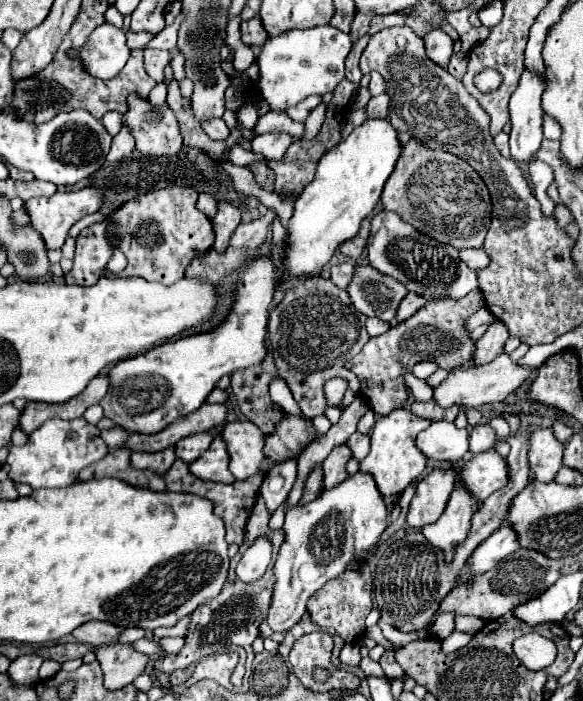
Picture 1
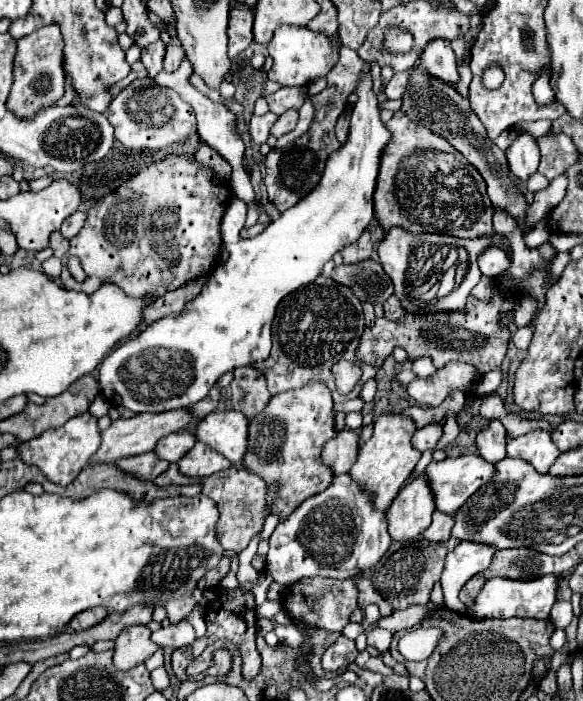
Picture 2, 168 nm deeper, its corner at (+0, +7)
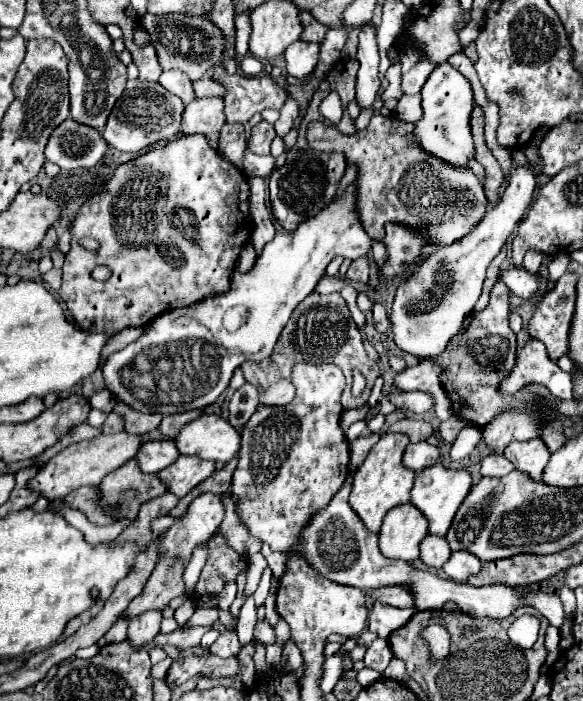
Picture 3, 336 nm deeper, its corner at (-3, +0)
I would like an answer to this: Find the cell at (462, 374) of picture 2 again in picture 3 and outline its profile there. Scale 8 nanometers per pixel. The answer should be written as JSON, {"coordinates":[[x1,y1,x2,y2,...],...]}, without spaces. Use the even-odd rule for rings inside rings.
{"coordinates":[[400,392,392,396,392,402,396,408,418,416,424,416,434,408,434,398,426,392]]}

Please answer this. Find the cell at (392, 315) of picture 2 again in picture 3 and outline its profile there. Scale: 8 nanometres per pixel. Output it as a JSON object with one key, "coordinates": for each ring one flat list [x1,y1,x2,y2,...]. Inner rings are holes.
{"coordinates":[[374,304,374,320,376,320,376,330,378,332,386,332,390,328,390,318,388,312,384,308,384,304]]}

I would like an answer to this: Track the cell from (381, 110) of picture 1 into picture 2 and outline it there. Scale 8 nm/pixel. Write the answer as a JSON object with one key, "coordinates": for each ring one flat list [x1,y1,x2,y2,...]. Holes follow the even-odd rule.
{"coordinates":[[411,69,409,71,401,71,401,73,395,73,393,75,393,79,389,81,389,85,387,85,387,89,385,89,385,95,387,95,387,99,399,99,405,91,407,91,407,85,409,85,409,81,411,81]]}

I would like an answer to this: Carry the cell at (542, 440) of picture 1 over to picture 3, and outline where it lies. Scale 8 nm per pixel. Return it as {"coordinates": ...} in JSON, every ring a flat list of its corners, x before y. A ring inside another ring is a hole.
{"coordinates":[[542,438,512,442,506,446,504,456,514,464,514,468,532,476,532,480,542,480,544,468,550,460,550,450,546,448]]}

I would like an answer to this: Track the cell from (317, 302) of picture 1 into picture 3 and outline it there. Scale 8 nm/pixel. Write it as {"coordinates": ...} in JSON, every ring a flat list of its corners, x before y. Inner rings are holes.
{"coordinates":[[312,292,308,298,304,298,292,312,288,324,284,326,276,348,270,356,270,360,262,360,260,364,248,362,244,364,242,372,246,382,254,384,260,392,262,404,268,406,284,406,294,398,294,384,292,384,292,368,294,364,336,364,344,376,346,376,346,390,342,394,342,404,346,408,362,408,370,396,370,390,380,376,380,368,374,360,370,360,362,346,362,334,356,328,356,322,348,310,346,300,340,296,340,292,334,294,320,294],[352,370,360,370,368,378,368,388,360,398,352,398]]}

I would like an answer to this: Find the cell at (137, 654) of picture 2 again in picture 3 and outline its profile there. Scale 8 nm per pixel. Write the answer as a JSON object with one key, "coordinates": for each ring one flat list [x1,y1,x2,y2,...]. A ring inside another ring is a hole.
{"coordinates":[[144,612,144,616,138,616,136,620,130,620,128,626,128,642,134,648,144,648,146,644,154,642,156,634,160,632,160,612]]}

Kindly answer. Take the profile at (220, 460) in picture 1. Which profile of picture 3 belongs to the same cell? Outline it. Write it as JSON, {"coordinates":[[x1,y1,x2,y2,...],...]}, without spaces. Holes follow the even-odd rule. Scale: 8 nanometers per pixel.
{"coordinates":[[180,456,176,464,170,464,168,468,164,468,164,472,158,472,158,476,160,480,164,480,170,492,176,492,176,496,182,498,194,486,210,478,214,470,216,464,210,460,200,460,198,456]]}

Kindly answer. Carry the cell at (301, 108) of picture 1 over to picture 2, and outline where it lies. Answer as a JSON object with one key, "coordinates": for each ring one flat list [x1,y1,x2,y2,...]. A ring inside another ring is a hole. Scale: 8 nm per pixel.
{"coordinates":[[281,87,279,91,267,95,269,109,271,109,275,115,281,115,285,109,299,109,299,107,303,105,303,93,305,93,305,89]]}

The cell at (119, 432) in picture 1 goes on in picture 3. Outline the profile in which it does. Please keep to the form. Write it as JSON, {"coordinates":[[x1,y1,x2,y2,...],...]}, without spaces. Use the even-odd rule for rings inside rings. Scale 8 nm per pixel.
{"coordinates":[[110,412,108,418,106,418,106,422,104,422,104,426,102,426,102,432,104,432,104,434,112,434,112,432,120,432,120,430,124,430,122,418,120,418,118,414]]}

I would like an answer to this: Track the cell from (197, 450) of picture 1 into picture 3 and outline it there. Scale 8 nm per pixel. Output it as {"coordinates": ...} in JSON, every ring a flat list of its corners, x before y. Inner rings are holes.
{"coordinates":[[172,438,170,440,148,440,144,444,144,448,140,448,136,460,138,460,142,472,156,474,156,472,164,470,166,466,174,464,178,460,178,456,180,456,180,452]]}

